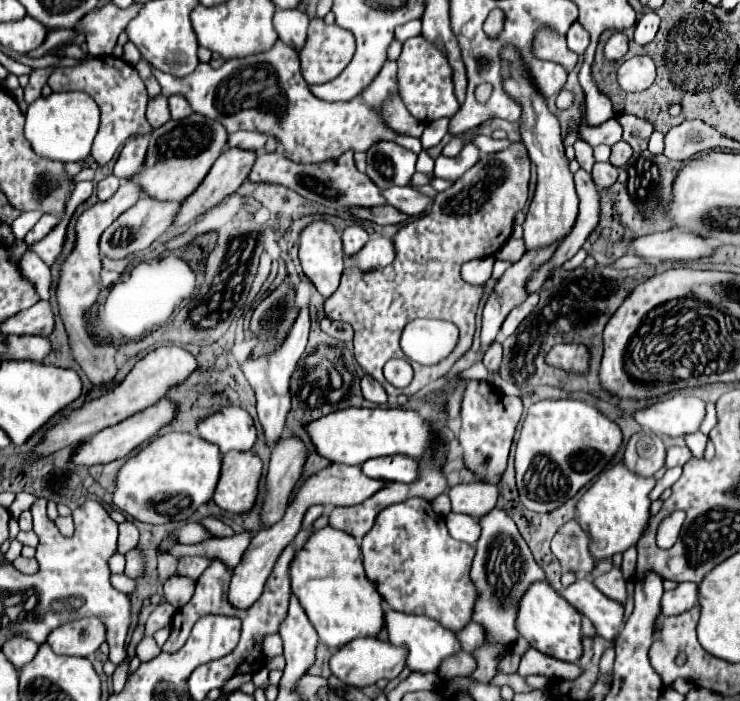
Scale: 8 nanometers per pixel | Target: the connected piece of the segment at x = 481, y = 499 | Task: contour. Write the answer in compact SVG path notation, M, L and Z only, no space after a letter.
M472 481L472 483L454 485L448 491L448 495L452 499L454 513L464 513L464 515L472 515L472 517L480 519L482 515L486 515L488 511L492 511L496 507L500 491L496 485Z

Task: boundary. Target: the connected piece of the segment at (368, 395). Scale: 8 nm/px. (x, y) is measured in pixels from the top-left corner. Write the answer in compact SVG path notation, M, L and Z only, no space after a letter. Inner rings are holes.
M366 375L360 381L362 381L362 395L364 395L364 399L368 399L368 401L372 401L376 405L384 405L386 403L388 395L386 395L386 391L382 389L382 385L376 379L370 379L370 375Z

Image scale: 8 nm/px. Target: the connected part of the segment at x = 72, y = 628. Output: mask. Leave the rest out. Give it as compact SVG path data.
M96 617L70 621L54 629L54 633L50 633L48 639L56 655L74 655L74 657L88 657L90 653L98 651L104 641L106 641L106 625Z

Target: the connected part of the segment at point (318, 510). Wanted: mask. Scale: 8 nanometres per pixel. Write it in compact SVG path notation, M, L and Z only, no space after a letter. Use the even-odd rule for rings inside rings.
M314 505L314 507L310 507L308 511L306 511L306 517L304 517L304 523L302 523L302 529L310 529L310 525L322 515L326 511L326 507L324 505Z

